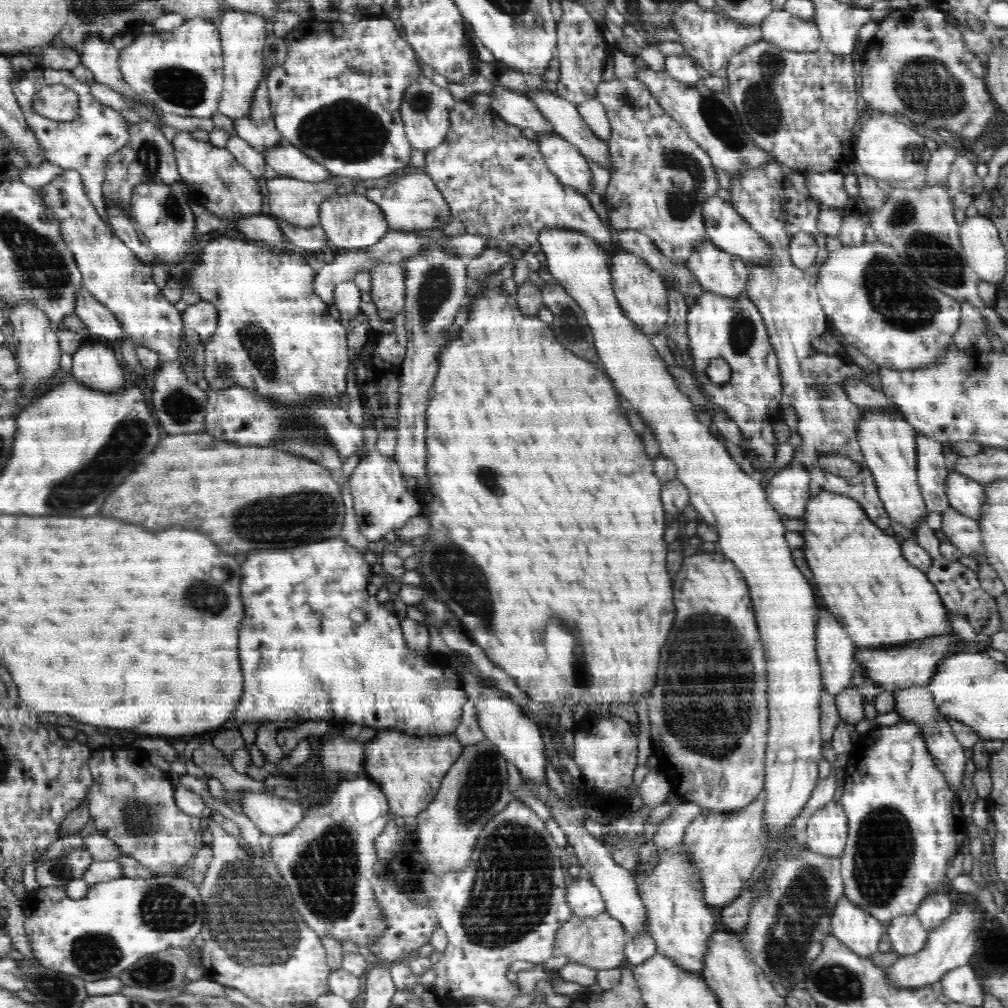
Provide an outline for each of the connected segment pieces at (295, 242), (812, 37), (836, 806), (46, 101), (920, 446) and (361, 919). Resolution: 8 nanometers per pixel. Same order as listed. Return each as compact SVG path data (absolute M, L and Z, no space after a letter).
M277 219L277 223L284 237L288 238L288 243L292 243L293 249L303 253L320 254L322 248L327 245L328 237L319 224L315 227L302 228L286 223L282 219Z
M784 9L773 10L760 25L763 39L786 51L813 53L823 47L813 20L801 19Z
M832 800L823 808L816 809L807 821L806 834L808 848L811 848L812 852L832 859L840 858L848 840L848 817L842 808L841 801Z
M62 84L44 86L42 90L38 90L33 108L41 116L57 122L76 120L80 114L76 93Z
M918 433L916 437L917 448L917 477L919 480L919 487L923 495L923 501L927 511L930 512L944 512L949 506L947 499L944 481L948 476L948 469L946 469L946 460L943 457L945 446L922 433Z
M362 772L354 780L343 778L337 783L326 812L314 812L314 808L310 808L310 814L306 812L292 832L272 837L271 852L267 857L288 882L294 905L304 922L321 937L330 935L340 942L349 940L357 945L368 945L370 940L378 939L386 932L387 916L383 915L382 905L376 900L372 890L374 884L370 884L370 880L374 876L374 860L378 858L374 852L375 840L391 821L388 816L390 809L386 795Z

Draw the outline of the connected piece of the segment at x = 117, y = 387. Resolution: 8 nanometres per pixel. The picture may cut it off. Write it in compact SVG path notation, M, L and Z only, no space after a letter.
M88 342L71 355L69 375L76 383L106 393L119 393L128 384L129 375L122 372L114 352L98 342Z

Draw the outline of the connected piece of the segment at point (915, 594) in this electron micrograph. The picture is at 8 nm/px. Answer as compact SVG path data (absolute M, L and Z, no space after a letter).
M832 492L811 496L801 523L800 534L804 538L801 549L814 577L814 584L822 595L821 605L836 618L857 648L902 648L952 632L946 607L942 606L942 598L927 573L912 566L903 557L901 539L879 529L856 500Z

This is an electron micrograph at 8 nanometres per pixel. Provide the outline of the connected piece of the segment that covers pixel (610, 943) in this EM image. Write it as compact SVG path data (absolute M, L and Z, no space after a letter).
M608 912L598 916L574 916L564 922L556 934L554 948L557 955L564 955L572 963L578 963L596 970L610 970L610 968L624 967L625 946L628 934L624 927Z

